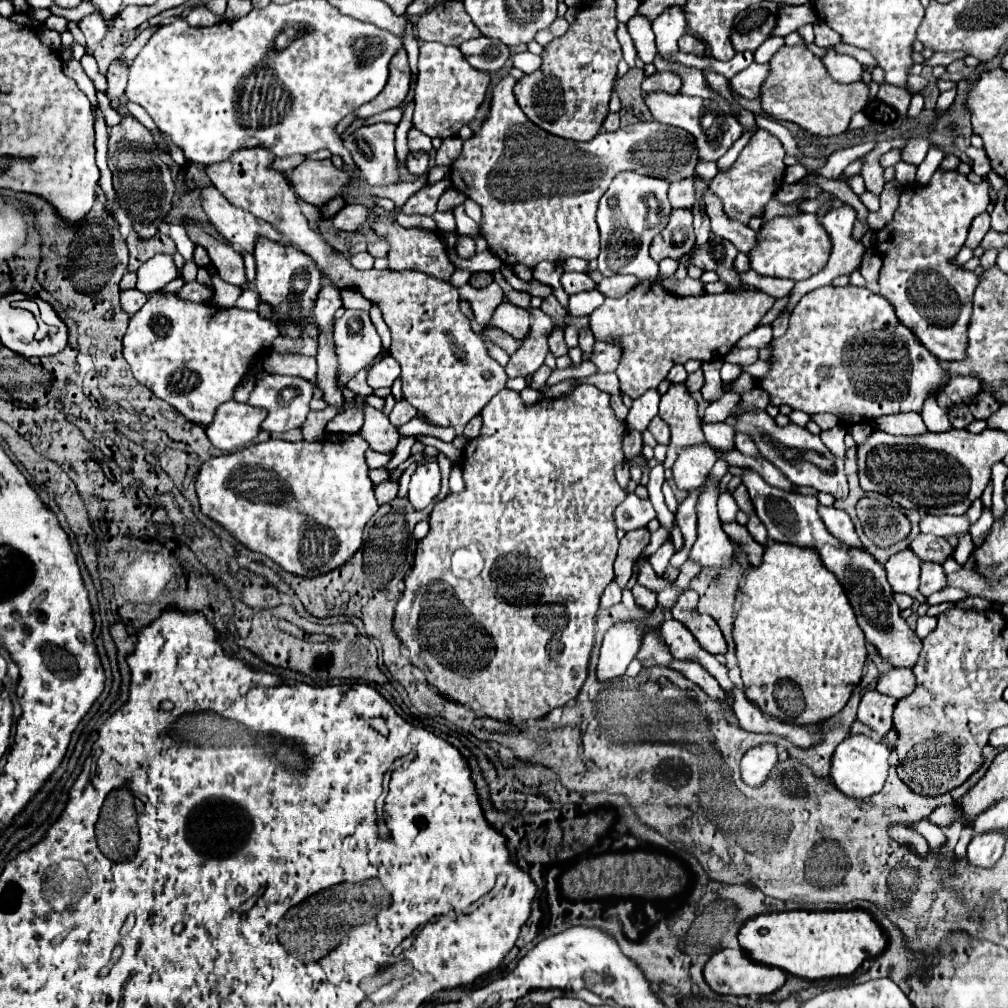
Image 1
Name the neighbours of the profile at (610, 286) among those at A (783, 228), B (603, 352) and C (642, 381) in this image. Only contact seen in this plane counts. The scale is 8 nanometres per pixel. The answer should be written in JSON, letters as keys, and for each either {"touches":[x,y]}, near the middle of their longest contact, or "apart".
{"A":"apart","B":"apart","C":{"touches":[625,294]}}

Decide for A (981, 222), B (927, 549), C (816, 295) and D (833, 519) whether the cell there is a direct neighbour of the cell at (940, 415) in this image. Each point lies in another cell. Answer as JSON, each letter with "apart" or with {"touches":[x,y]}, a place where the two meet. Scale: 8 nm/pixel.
{"A":"apart","B":"apart","C":{"touches":[925,402]},"D":"apart"}

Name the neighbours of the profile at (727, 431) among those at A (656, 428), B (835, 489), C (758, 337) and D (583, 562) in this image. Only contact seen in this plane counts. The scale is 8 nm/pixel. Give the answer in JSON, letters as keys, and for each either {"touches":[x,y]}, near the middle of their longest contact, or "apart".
{"A":"apart","B":{"touches":[733,426]},"C":"apart","D":"apart"}

